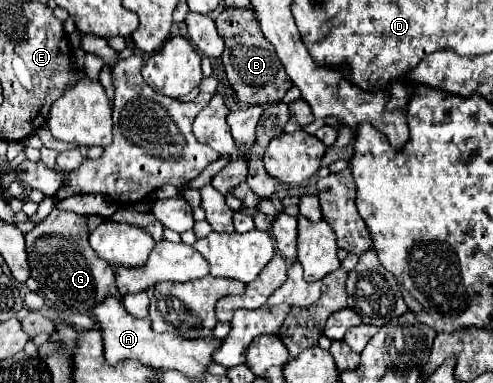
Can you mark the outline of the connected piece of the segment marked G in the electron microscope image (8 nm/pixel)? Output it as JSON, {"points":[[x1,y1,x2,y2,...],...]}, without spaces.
{"points":[[53,210,43,222,25,234,27,256,31,266,31,276,39,282,39,294,53,306,65,306,65,310,91,312,107,296,121,300,115,286,115,274,93,254,89,246,89,230,85,218,73,212]]}

